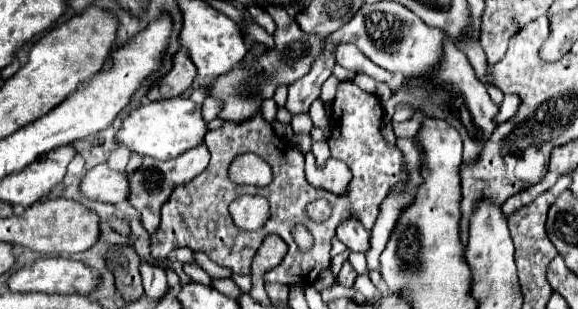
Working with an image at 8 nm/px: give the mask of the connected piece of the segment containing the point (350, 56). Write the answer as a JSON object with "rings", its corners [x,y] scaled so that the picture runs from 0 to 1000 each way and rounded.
{"rings":[[[587,139],[580,146],[580,204],[611,230],[611,236],[631,236],[638,249],[645,249],[652,269],[659,262],[676,262],[680,243],[673,243],[666,223],[645,210],[645,197],[638,197],[611,139]]]}

